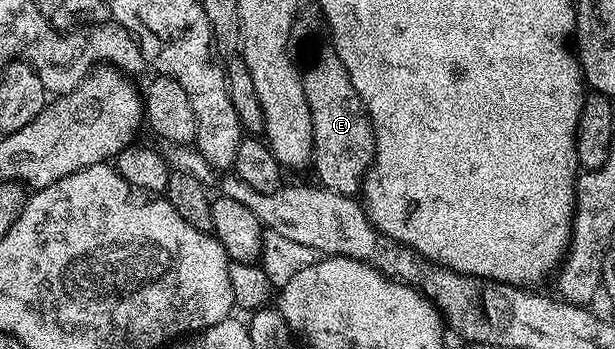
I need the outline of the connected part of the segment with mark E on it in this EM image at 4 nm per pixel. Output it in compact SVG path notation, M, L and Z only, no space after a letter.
M328 51L321 55L317 61L308 65L308 70L303 70L304 90L306 103L310 107L310 123L312 124L312 159L311 168L316 168L315 180L321 186L335 193L356 195L361 192L364 175L368 172L369 165L373 164L376 155L376 132L372 130L372 121L368 112L360 102L358 91L354 91L354 83L350 83L350 71L338 59L335 51Z

